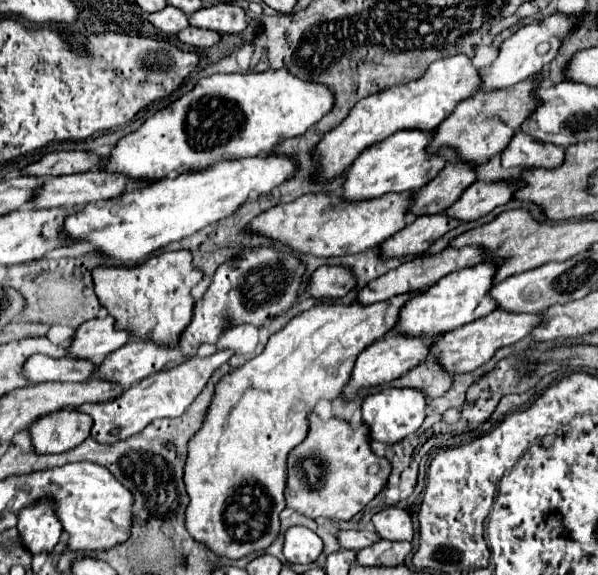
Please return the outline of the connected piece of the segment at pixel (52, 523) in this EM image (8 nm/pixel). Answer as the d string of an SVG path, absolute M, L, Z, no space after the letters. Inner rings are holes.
M40 500L18 514L18 530L24 546L32 554L52 552L62 534L62 524L54 512L52 500Z

